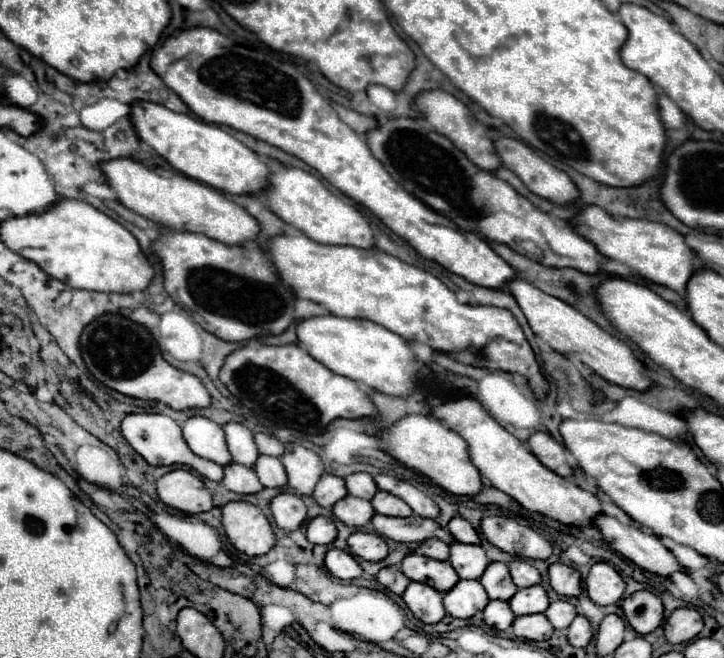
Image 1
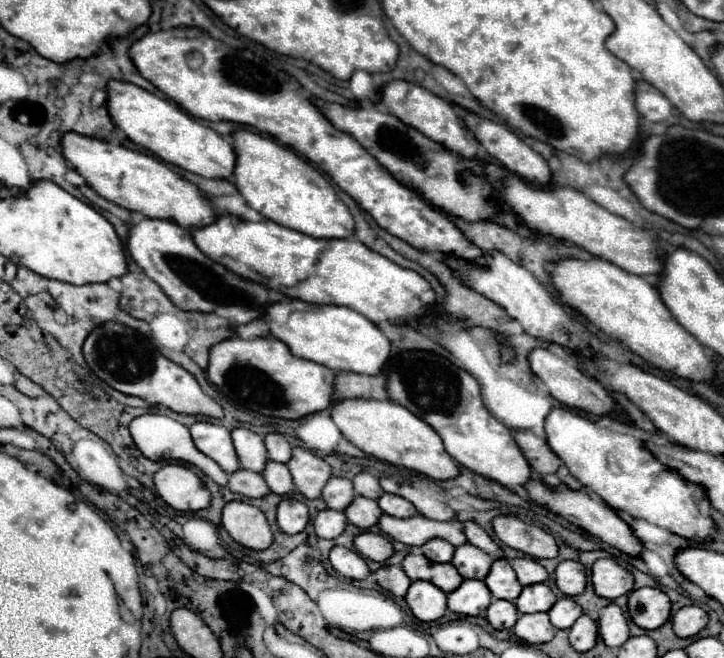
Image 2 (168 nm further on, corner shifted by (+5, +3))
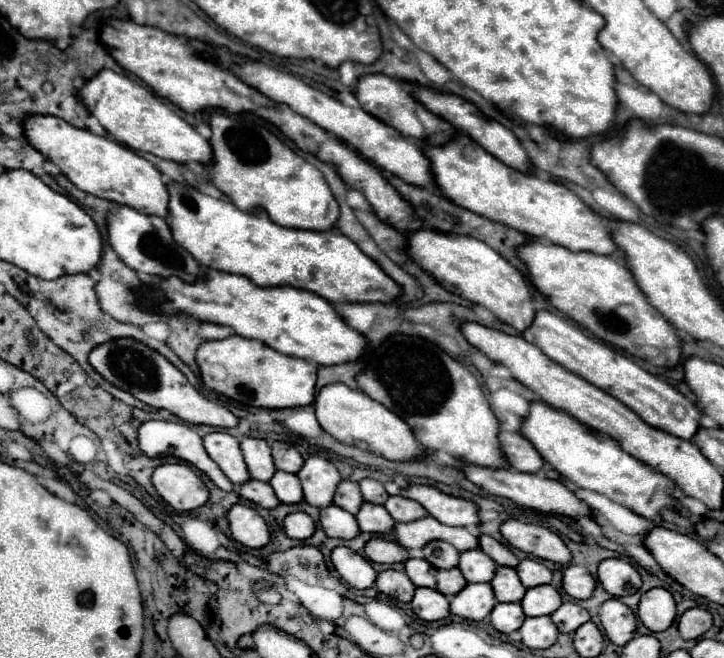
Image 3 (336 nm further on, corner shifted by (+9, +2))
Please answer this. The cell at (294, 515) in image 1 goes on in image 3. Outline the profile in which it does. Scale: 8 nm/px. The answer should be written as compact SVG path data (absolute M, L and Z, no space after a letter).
M291 512L283 520L283 532L289 538L307 540L315 532L315 524L313 524L309 514L305 514L305 512Z

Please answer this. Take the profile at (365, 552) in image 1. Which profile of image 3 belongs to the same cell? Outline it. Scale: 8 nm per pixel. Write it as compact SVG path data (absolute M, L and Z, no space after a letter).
M371 538L365 544L365 556L371 562L395 564L395 562L405 562L407 560L407 550L397 542L383 540L383 538Z

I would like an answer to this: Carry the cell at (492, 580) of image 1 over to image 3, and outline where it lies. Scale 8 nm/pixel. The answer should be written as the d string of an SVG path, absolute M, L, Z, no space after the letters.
M499 566L489 584L499 602L519 602L527 592L519 580L515 568L509 568L509 566Z

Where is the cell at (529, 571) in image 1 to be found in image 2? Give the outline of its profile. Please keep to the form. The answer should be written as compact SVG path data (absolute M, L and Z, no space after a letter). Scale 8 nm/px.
M521 557L521 559L513 559L511 561L511 567L515 569L517 573L517 579L519 583L525 587L525 585L535 585L535 583L543 583L549 573L545 571L545 567L541 567L535 559L531 557Z

